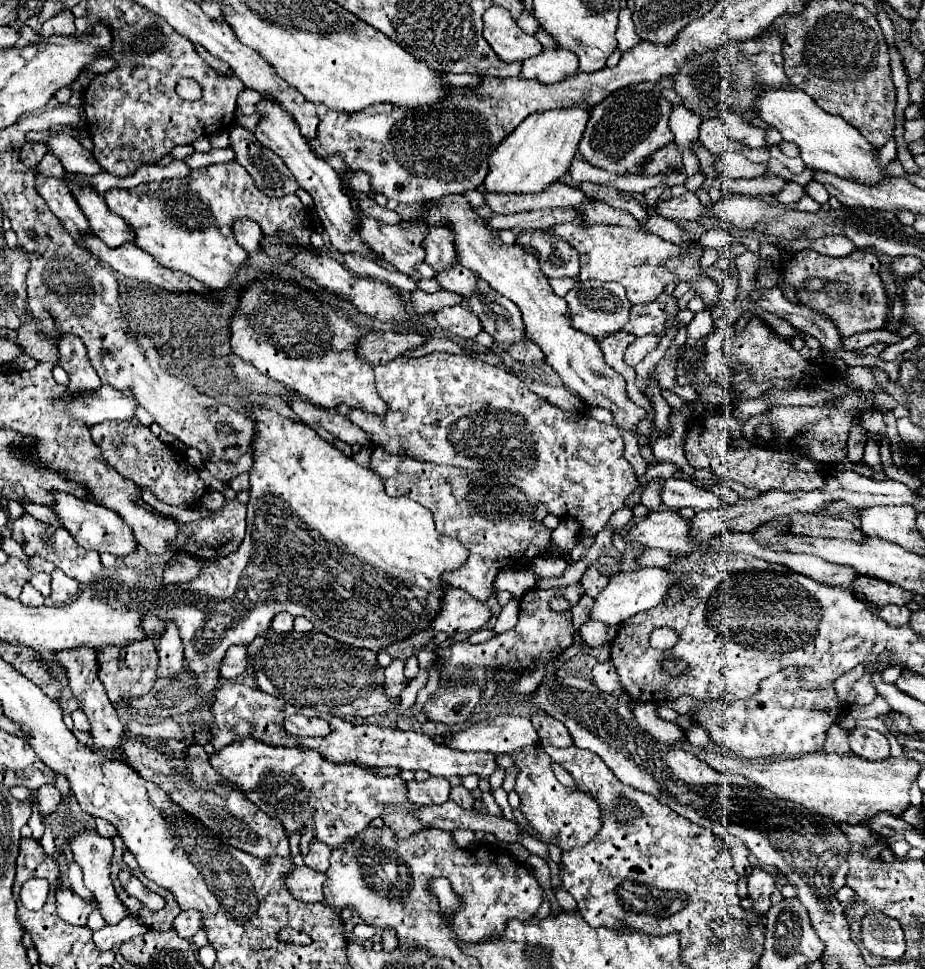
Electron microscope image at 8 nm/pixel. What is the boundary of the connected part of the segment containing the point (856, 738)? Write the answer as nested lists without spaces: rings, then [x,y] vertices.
[[[855,728],[849,734],[851,750],[867,760],[885,760],[889,756],[889,740],[871,728]]]

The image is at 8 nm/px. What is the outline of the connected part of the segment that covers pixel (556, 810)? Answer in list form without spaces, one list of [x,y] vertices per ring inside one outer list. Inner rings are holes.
[[[533,744],[521,752],[509,752],[509,756],[519,770],[515,792],[521,798],[521,812],[529,820],[531,828],[535,828],[537,836],[547,844],[557,844],[561,850],[585,846],[601,828],[601,810],[597,802],[581,790],[561,786],[551,770],[551,758],[541,750],[541,746]]]

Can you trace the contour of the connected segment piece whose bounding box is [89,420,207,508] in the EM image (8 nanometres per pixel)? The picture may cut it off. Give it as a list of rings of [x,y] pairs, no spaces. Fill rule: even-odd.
[[[119,420],[119,422],[101,422],[89,428],[95,444],[101,448],[103,458],[111,468],[115,468],[123,478],[133,480],[137,486],[147,488],[155,494],[157,500],[171,506],[193,506],[207,492],[205,482],[199,478],[197,468],[187,464],[185,454],[173,446],[161,442],[151,434],[147,426],[141,426],[137,420]]]

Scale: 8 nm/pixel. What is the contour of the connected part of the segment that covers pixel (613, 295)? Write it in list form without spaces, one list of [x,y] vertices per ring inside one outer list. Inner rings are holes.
[[[587,280],[575,284],[573,290],[565,296],[569,310],[571,310],[571,320],[573,326],[593,338],[605,338],[609,334],[621,332],[623,326],[629,322],[629,310],[631,304],[625,296],[625,288],[617,282],[601,282],[601,280]]]

